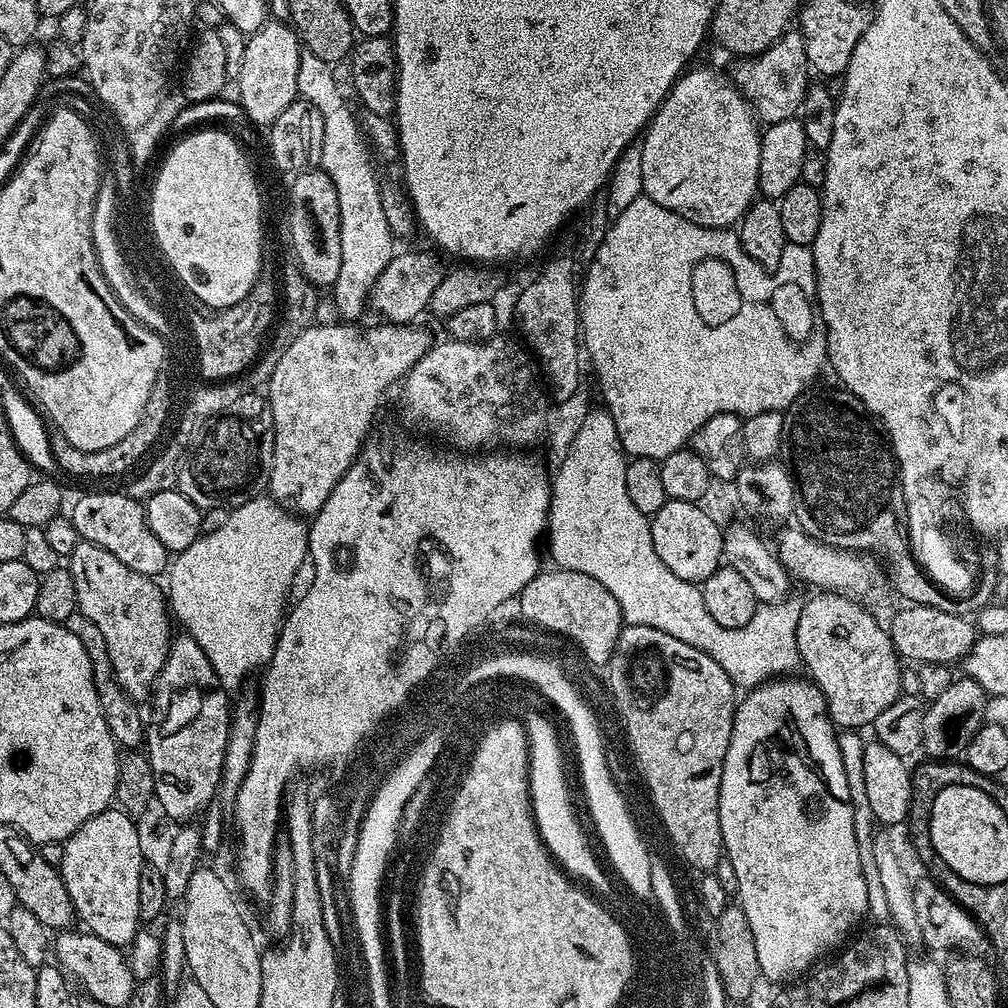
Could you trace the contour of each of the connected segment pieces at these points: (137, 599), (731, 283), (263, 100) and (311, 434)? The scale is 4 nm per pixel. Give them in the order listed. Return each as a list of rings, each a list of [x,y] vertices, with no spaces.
[[[87,542],[72,551],[66,567],[74,578],[74,590],[78,594],[76,607],[98,626],[102,638],[106,638],[112,672],[122,690],[131,700],[147,701],[174,639],[165,589],[161,585],[159,588],[153,577],[138,574],[138,570],[130,570],[130,566],[118,562],[110,550]]]
[[[640,195],[631,202],[630,206],[623,210],[618,218],[611,221],[608,228],[608,233],[605,240],[598,247],[594,254],[593,260],[588,264],[588,269],[583,273],[584,286],[579,289],[579,335],[582,337],[582,348],[586,353],[586,360],[592,363],[592,368],[596,371],[596,376],[600,379],[600,392],[604,395],[603,403],[606,405],[606,410],[614,418],[614,426],[618,430],[618,438],[620,439],[620,447],[624,449],[629,457],[635,458],[645,456],[657,462],[664,460],[670,454],[674,454],[679,448],[685,447],[691,441],[694,433],[702,426],[706,426],[706,422],[710,422],[710,418],[714,418],[718,414],[726,414],[733,412],[736,416],[747,418],[750,416],[762,414],[763,412],[781,412],[788,408],[798,399],[803,392],[809,391],[813,387],[812,384],[825,371],[829,371],[830,365],[828,362],[828,331],[824,329],[824,319],[820,317],[820,306],[816,303],[816,271],[814,270],[814,258],[812,257],[812,249],[808,246],[799,244],[789,244],[787,249],[782,254],[782,262],[778,262],[778,270],[767,272],[762,266],[758,266],[758,262],[754,262],[754,258],[750,258],[750,254],[746,254],[746,250],[740,244],[739,235],[735,231],[727,228],[707,228],[701,224],[690,222],[686,218],[682,218],[682,214],[675,208],[668,208],[664,204],[654,202],[646,195]]]
[[[266,22],[257,32],[247,37],[248,45],[244,48],[244,57],[240,60],[240,96],[238,103],[244,109],[244,113],[252,119],[257,126],[271,126],[298,98],[298,68],[302,53],[300,37],[297,36],[295,28],[288,22]]]
[[[356,322],[320,323],[313,323],[311,328],[307,328],[302,334],[298,334],[298,338],[294,338],[290,342],[286,354],[282,354],[278,366],[274,366],[274,374],[266,381],[266,387],[268,387],[266,399],[272,413],[272,469],[268,475],[267,491],[270,493],[271,499],[277,501],[281,508],[287,508],[289,512],[299,514],[304,518],[311,518],[318,510],[322,510],[322,504],[326,502],[326,498],[330,498],[330,490],[334,490],[334,486],[338,486],[338,482],[346,474],[346,470],[350,470],[350,466],[356,462],[361,448],[369,439],[368,431],[372,428],[372,419],[375,418],[376,411],[379,410],[380,403],[383,402],[384,395],[388,392],[388,387],[392,383],[395,385],[403,378],[427,354],[434,343],[434,337],[426,329],[419,328],[420,324],[416,322],[408,324],[381,322],[382,324],[376,324],[373,328],[359,328],[360,324]]]

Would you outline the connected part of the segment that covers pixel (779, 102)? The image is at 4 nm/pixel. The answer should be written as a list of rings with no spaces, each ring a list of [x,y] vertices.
[[[799,31],[785,32],[781,40],[774,42],[774,46],[757,56],[741,59],[737,64],[740,65],[736,68],[734,83],[765,125],[793,119],[801,111],[804,96],[810,87],[810,65],[804,37]]]

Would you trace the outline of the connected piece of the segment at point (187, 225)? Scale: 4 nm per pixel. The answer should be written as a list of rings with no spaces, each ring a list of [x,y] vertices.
[[[209,130],[206,132],[193,132],[180,138],[180,141],[172,148],[172,153],[163,157],[166,162],[163,175],[160,176],[159,188],[156,188],[155,199],[155,223],[156,231],[160,236],[160,242],[164,250],[171,256],[176,270],[187,280],[188,284],[195,289],[202,298],[205,309],[223,310],[242,302],[246,294],[254,286],[254,282],[262,275],[260,268],[260,251],[264,248],[264,212],[260,209],[260,188],[256,185],[256,176],[252,173],[252,164],[248,161],[249,153],[245,151],[239,140],[231,132],[223,130]]]

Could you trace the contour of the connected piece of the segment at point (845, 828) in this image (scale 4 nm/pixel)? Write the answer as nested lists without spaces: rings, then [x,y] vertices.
[[[777,678],[768,681],[767,684],[760,684],[745,695],[748,696],[745,700],[743,697],[737,703],[734,722],[730,730],[730,746],[726,750],[726,762],[722,766],[722,782],[718,798],[724,856],[730,862],[730,866],[734,866],[734,874],[738,878],[736,891],[738,903],[740,909],[746,914],[746,922],[750,922],[750,934],[754,934],[754,951],[758,954],[761,977],[773,982],[788,979],[791,981],[807,973],[813,965],[825,959],[823,956],[831,948],[839,949],[853,935],[851,932],[859,926],[860,919],[869,915],[868,885],[870,880],[869,877],[864,877],[865,861],[858,854],[858,843],[855,842],[854,810],[850,802],[850,786],[846,786],[846,770],[842,770],[838,729],[828,716],[828,707],[818,686],[808,678],[792,679],[796,678]]]

